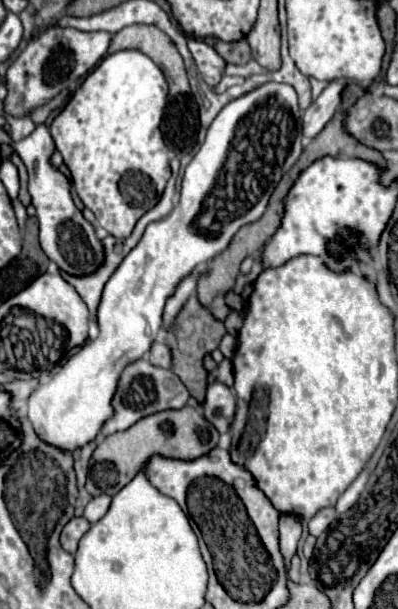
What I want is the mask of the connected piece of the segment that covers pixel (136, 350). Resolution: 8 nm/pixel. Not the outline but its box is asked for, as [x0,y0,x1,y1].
[29,81,303,455]

